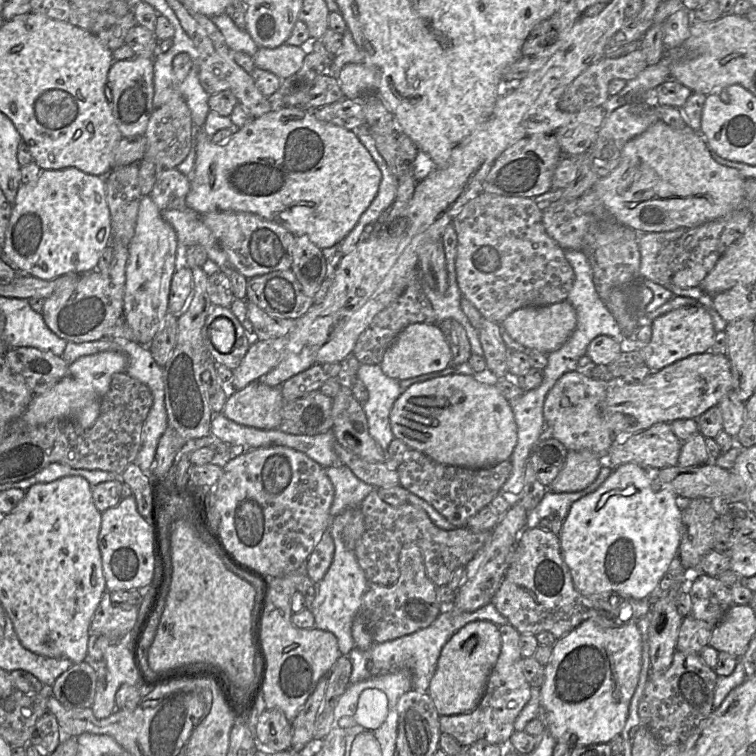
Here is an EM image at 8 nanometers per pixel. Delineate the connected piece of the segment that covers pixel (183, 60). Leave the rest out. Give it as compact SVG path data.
M179 53L173 58L173 80L169 87L169 100L155 109L149 119L143 134L146 138L146 148L142 160L153 161L163 169L174 169L182 163L191 150L193 122L191 112L182 96L180 86L193 66L189 54Z

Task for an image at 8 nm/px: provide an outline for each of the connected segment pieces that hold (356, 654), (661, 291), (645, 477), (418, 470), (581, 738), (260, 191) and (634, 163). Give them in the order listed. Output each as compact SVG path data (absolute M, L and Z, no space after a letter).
M491 602L474 612L461 612L454 609L452 605L441 605L440 615L427 628L394 640L374 643L366 651L360 650L355 646L347 656L352 664L350 684L387 673L409 671L412 679L412 689L419 692L428 691L443 646L459 629L475 620L490 621L497 626L509 624L508 620L498 612L495 605Z
M643 278L642 283L653 293L652 300L645 308L646 315L644 322L648 322L649 324L657 317L671 310L684 306L699 305L695 299L674 295L670 290L649 279Z
M635 463L622 464L613 468L609 477L594 492L575 501L563 520L559 534L559 541L563 560L569 568L575 589L584 596L600 593L612 593L610 603L616 609L620 604L619 613L628 605L622 605L621 601L627 598L643 600L654 599L657 596L659 583L664 575L671 569L673 560L678 557L681 537L682 537L682 502L678 496L669 488L662 486L654 477L654 470L649 470Z
M410 449L397 467L397 471L399 485L425 500L458 528L466 527L469 519L489 505L501 492L502 486L511 474L512 463L508 459L491 467L472 469L442 464L421 451Z
M592 619L556 640L540 687L540 704L556 742L575 747L609 743L621 735L642 667L643 641L637 622L602 628Z
M282 107L274 108L272 111L258 118L252 118L241 128L234 128L233 134L225 143L212 142L211 137L207 135L203 129L198 129L195 164L189 178L191 186L185 198L185 204L187 208L192 209L199 215L211 211L249 212L282 225L295 236L306 235L316 246L320 249L324 249L340 244L346 235L354 228L360 216L376 197L382 179L382 173L371 154L353 130L320 121L315 117L314 111L312 110L300 107Z
M659 120L624 145L619 165L607 176L599 178L592 189L617 221L636 232L649 233L698 227L744 207L744 182L745 178L738 170L723 166L712 158L699 131L691 127L674 129Z

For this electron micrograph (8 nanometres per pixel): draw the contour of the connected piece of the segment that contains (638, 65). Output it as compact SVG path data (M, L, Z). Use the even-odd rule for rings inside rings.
M641 49L617 58L603 57L598 62L590 65L567 86L559 100L558 107L565 112L578 112L601 106L610 96L608 85L613 79L630 81L636 78L646 67L648 67L648 64Z

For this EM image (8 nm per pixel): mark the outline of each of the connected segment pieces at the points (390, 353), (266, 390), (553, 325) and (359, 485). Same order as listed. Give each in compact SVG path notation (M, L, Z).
M413 323L406 326L394 339L386 350L380 367L388 377L400 381L444 370L451 363L452 352L438 324Z
M255 380L241 390L229 389L222 413L244 426L278 430L283 421L282 400L280 388Z
M564 300L546 306L526 306L509 314L501 326L526 349L535 349L544 354L558 350L571 336L577 325L577 314L572 304Z
M341 465L324 468L334 487L334 498L330 507L332 517L342 513L347 508L357 508L366 496L374 489L357 478L352 470Z

